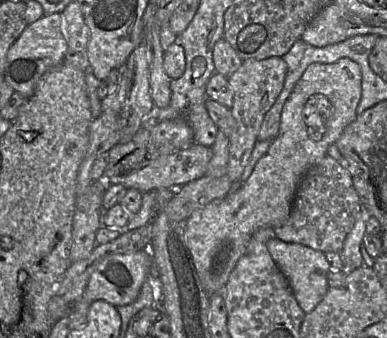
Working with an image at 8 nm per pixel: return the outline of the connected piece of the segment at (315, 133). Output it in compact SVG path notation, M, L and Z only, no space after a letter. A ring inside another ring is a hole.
M341 58L338 61L330 64L322 64L322 63L312 63L310 64L307 69L304 71L303 75L296 83L291 92L289 98L287 99L281 116L281 124L278 135L271 141L270 147L267 153L262 156L258 162L256 163L254 170L250 177L239 185L239 188L233 192L229 192L225 197L215 199L205 207L194 211L186 220L185 224L185 240L186 244L190 250L196 271L200 278L200 281L204 287L204 289L209 293L218 293L222 292L225 285L227 284L228 278L235 268L238 260L247 253L250 241L253 237L254 232L260 227L271 227L275 228L282 225L288 218L293 200L295 197L295 193L297 187L306 174L306 172L314 166L318 161L320 161L324 156L327 155L327 149L331 144L336 144L337 140L343 133L344 129L355 120L357 113L356 109L361 99L362 94L362 77L361 77L361 68L355 61L349 58Z

